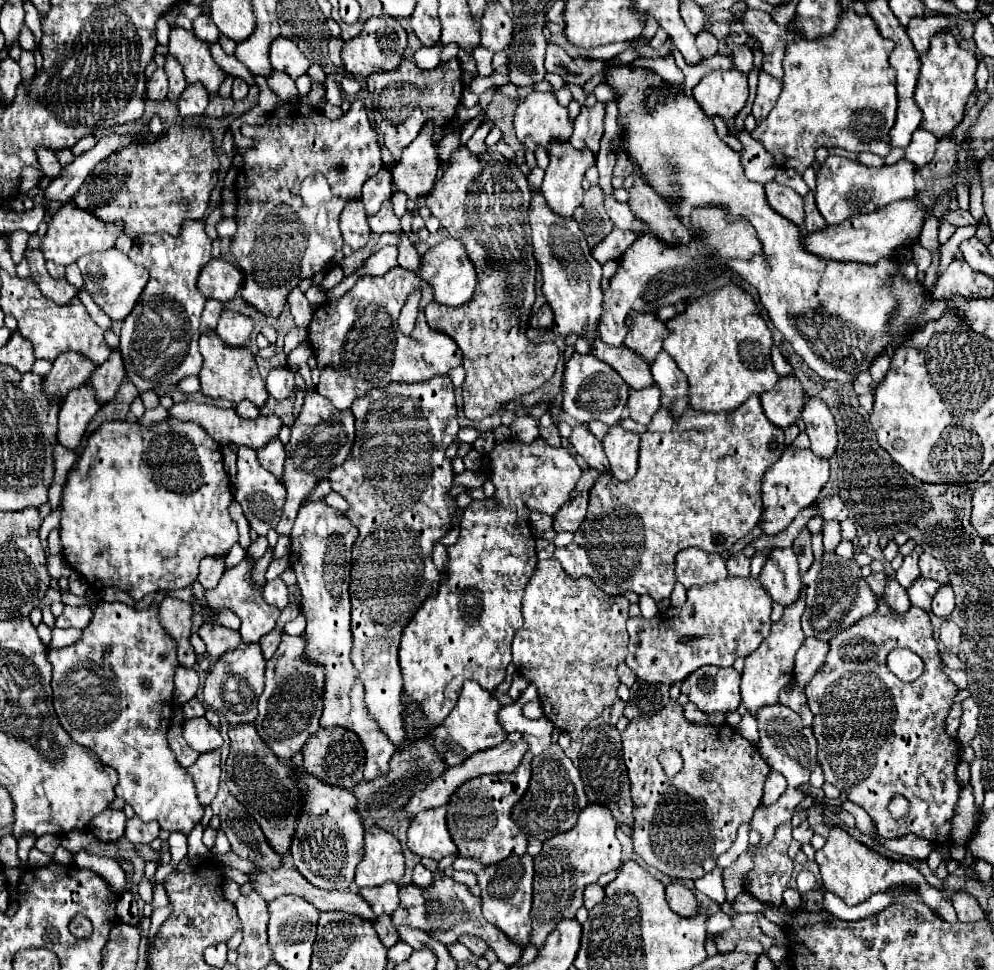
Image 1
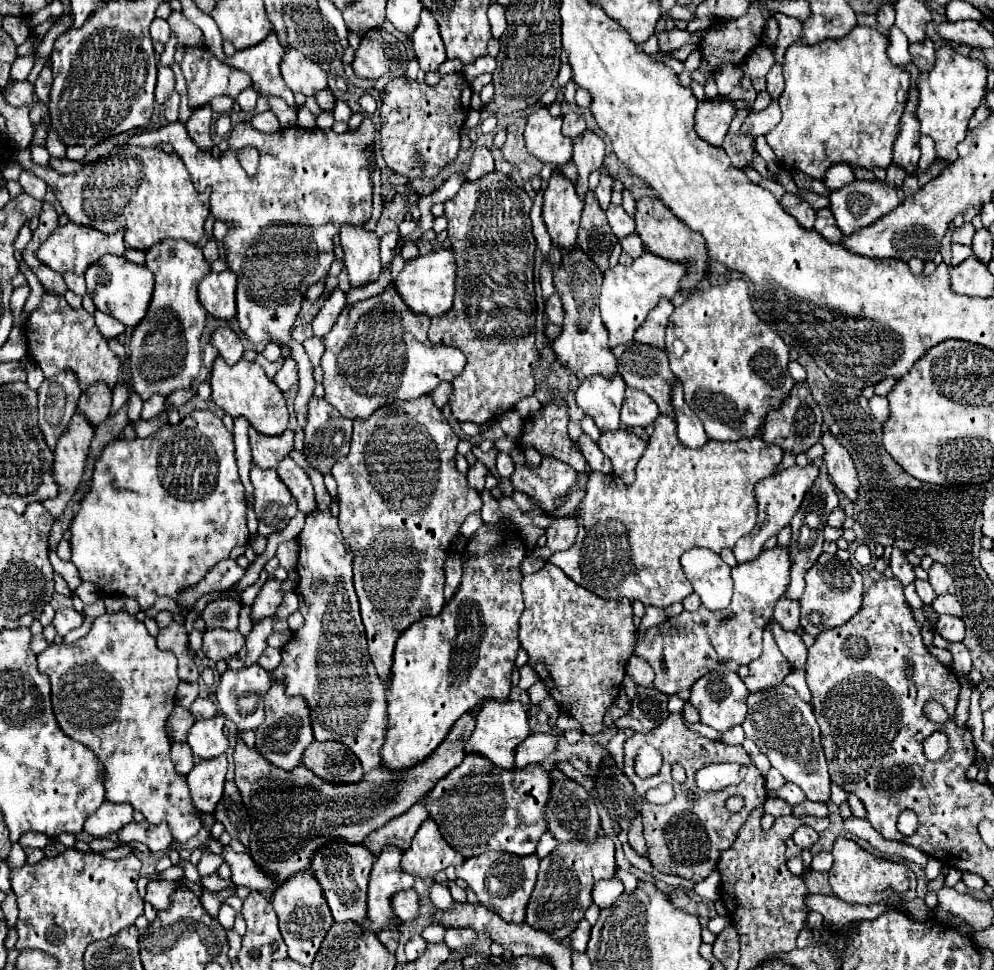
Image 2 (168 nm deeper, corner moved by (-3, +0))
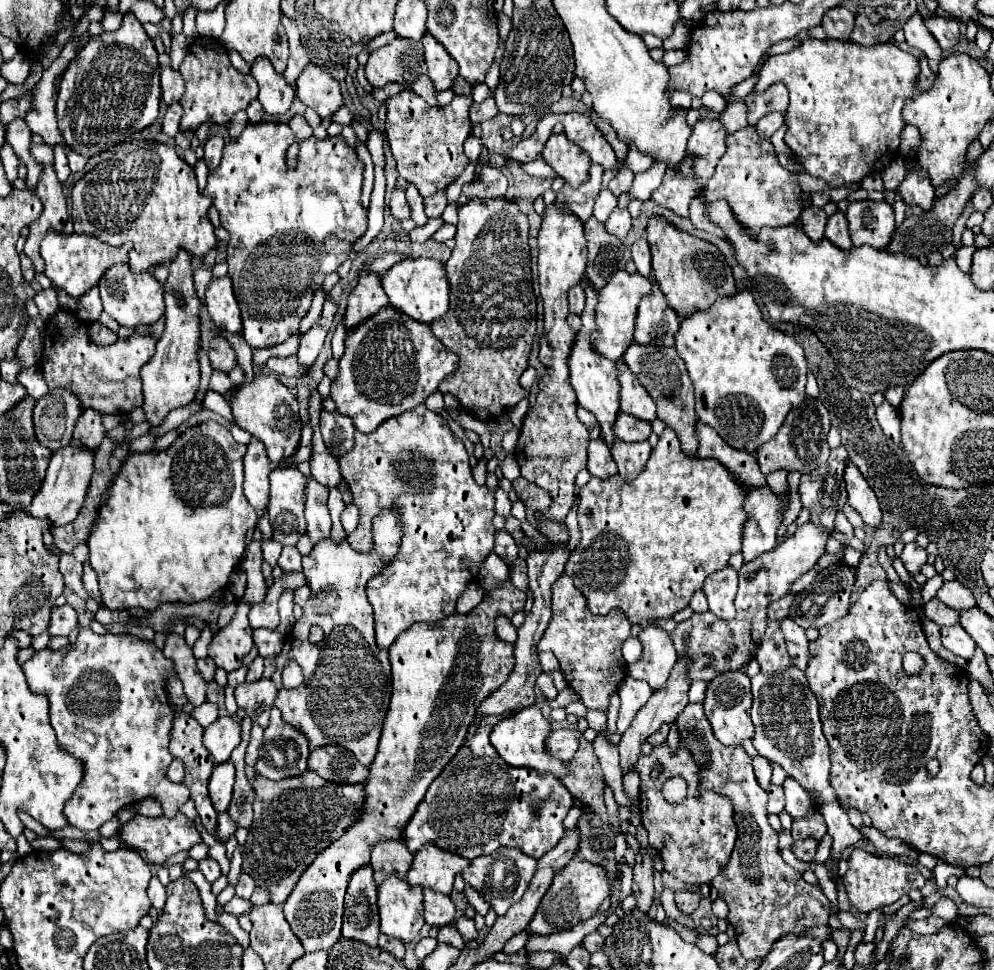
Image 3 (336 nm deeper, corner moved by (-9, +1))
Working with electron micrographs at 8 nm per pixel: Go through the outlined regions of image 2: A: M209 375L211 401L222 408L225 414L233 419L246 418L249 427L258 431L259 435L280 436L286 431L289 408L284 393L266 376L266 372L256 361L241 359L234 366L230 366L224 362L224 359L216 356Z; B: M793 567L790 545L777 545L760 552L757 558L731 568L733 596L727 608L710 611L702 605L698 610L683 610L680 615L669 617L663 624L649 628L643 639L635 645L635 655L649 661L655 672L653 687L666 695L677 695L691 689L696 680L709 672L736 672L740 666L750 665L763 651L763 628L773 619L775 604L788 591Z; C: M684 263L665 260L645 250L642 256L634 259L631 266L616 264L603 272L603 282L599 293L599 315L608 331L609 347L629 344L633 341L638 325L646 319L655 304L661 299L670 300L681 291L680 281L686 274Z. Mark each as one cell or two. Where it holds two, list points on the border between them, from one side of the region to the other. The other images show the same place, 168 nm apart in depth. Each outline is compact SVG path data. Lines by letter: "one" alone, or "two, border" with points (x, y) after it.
A: one
B: one
C: one

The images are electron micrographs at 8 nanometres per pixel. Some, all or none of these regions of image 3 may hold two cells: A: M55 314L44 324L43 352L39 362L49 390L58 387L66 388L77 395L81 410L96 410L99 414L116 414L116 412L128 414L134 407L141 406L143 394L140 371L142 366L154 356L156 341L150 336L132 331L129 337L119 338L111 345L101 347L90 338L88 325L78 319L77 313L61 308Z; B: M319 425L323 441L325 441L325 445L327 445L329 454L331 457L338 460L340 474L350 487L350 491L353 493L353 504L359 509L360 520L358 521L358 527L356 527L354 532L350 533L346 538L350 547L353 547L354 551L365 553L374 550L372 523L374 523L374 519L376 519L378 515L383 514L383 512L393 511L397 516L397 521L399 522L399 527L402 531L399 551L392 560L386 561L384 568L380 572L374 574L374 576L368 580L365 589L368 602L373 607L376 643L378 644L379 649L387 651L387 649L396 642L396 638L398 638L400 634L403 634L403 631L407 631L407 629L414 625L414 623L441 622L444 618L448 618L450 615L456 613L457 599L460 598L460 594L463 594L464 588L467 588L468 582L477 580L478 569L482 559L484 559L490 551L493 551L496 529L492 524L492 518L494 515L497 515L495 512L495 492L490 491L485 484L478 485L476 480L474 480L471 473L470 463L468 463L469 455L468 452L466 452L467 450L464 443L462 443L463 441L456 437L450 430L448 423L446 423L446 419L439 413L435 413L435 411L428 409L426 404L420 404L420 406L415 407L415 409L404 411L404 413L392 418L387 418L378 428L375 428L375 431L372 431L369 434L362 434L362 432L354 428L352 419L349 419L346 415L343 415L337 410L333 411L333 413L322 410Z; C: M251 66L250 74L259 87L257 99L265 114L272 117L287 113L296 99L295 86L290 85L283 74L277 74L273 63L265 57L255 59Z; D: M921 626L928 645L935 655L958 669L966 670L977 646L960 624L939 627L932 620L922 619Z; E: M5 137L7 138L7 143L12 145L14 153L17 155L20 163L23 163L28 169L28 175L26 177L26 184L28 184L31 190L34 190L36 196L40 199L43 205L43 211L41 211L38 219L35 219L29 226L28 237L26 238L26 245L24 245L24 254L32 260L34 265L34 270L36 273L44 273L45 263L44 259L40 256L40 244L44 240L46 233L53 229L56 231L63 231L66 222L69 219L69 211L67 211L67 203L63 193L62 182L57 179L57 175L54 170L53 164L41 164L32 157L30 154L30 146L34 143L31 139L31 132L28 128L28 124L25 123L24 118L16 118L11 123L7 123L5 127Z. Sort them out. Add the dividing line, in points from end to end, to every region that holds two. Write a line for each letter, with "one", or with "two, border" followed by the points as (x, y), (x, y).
A: one
B: two, border (356, 429), (353, 447), (338, 460)
C: one
D: two, border (941, 627), (941, 643), (948, 650), (967, 661)
E: two, border (40, 165), (42, 173), (33, 189)

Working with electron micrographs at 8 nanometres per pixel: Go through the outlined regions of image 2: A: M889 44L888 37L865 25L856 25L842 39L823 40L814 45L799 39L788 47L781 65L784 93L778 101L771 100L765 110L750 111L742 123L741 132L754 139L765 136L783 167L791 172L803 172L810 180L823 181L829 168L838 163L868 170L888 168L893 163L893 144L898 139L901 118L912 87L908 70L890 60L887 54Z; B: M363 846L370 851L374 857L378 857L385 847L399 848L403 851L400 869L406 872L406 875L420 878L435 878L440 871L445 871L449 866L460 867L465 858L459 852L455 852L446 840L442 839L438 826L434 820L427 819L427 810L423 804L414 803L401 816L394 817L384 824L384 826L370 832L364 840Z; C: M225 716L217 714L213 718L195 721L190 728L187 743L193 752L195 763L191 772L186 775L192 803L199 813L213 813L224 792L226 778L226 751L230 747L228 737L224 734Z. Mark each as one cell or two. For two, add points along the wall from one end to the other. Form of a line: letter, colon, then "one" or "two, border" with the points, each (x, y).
A: two, border (778, 101), (777, 104), (780, 110), (779, 122), (765, 136)
B: two, border (426, 818), (415, 831), (409, 846), (403, 851)
C: two, border (225, 753), (210, 758), (196, 762)

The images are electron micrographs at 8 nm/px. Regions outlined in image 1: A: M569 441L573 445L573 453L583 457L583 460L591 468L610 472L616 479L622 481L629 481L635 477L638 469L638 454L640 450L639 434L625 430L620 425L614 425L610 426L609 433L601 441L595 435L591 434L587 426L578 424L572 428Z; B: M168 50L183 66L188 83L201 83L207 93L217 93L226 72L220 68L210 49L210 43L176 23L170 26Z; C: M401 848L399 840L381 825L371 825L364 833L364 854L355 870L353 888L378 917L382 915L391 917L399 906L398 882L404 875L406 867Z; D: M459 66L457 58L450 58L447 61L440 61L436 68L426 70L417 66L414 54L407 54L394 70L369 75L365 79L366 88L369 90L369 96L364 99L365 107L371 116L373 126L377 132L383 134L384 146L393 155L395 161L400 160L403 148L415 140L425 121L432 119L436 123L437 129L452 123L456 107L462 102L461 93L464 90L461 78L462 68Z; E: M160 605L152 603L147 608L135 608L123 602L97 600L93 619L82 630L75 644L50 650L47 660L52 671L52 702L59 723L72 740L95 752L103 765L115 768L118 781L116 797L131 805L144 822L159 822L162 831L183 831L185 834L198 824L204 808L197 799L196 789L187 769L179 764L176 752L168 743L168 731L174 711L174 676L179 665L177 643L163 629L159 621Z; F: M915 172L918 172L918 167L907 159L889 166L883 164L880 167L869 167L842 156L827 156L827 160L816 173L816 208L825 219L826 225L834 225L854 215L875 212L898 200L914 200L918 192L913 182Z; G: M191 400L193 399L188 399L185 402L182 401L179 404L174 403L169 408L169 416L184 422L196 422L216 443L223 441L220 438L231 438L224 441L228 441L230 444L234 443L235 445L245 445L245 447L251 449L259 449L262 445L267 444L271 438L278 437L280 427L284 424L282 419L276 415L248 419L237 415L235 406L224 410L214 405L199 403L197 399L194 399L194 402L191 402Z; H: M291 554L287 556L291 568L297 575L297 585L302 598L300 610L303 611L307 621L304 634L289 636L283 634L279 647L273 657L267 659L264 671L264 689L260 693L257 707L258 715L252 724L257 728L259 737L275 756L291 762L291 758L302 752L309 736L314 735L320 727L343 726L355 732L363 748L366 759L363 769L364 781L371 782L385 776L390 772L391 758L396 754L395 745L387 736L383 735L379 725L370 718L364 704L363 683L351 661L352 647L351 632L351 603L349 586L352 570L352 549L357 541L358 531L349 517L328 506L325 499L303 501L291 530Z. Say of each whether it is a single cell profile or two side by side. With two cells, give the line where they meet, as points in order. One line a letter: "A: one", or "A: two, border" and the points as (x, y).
A: two, border (602, 441), (601, 445), (607, 458), (608, 471)
B: one
C: two, border (397, 883), (385, 881), (379, 885), (364, 886), (356, 889)
D: one
E: one
F: one
G: one
H: two, border (304, 634), (305, 654), (310, 659), (318, 660), (325, 668), (320, 726)

